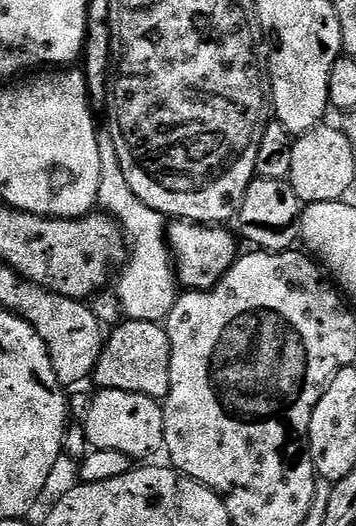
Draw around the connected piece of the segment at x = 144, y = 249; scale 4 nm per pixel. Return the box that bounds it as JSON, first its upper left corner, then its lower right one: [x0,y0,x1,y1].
[97,131,177,321]

